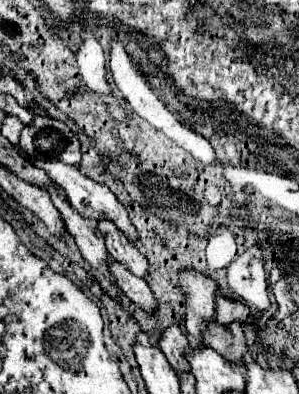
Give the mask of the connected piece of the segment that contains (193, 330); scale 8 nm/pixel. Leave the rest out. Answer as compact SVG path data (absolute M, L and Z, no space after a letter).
M197 272L183 274L183 290L187 294L187 316L185 326L189 336L203 336L203 324L215 318L215 292L217 284Z

